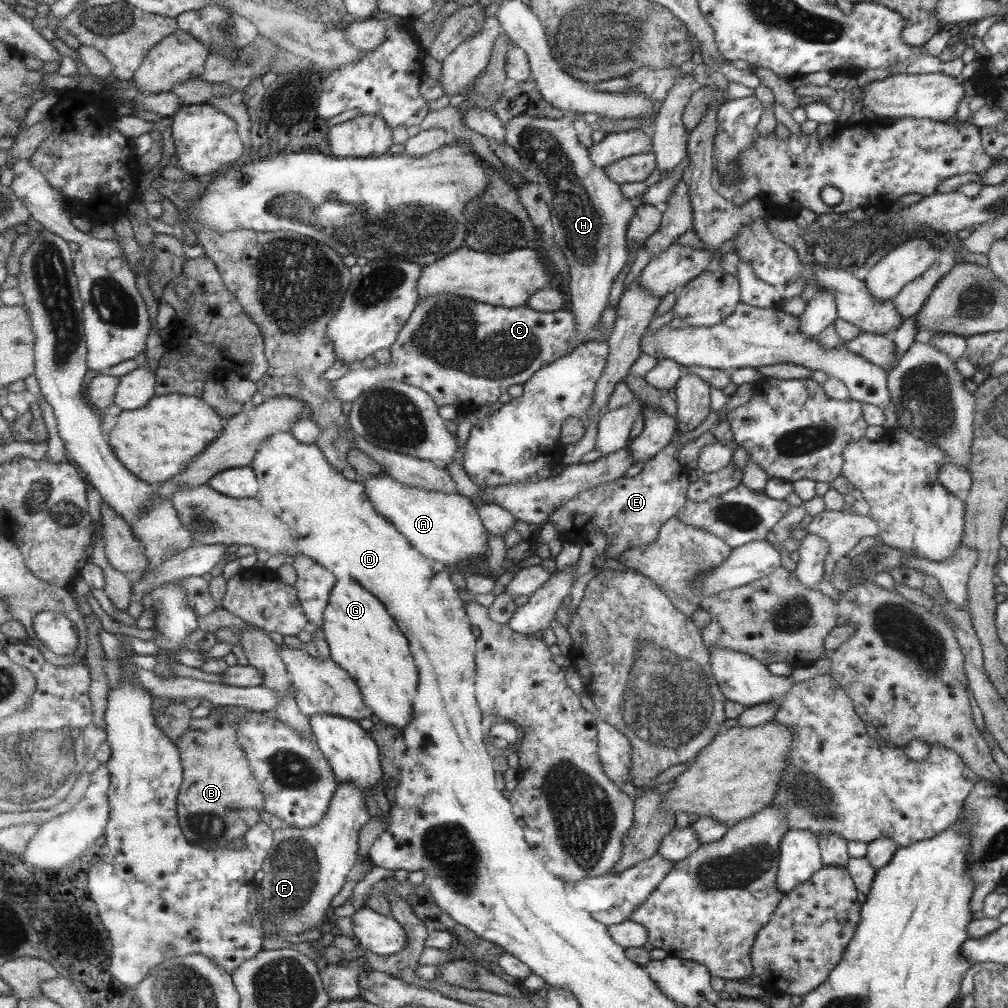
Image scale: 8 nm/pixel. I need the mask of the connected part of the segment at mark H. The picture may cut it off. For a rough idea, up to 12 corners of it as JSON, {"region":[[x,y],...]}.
{"region":[[512,118],[504,140],[548,205],[584,339],[636,211],[573,126]]}

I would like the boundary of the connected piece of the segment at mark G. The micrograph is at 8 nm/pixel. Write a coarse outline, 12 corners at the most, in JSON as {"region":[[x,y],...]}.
{"region":[[339,579],[330,658],[383,722],[412,722],[420,669],[384,601]]}

